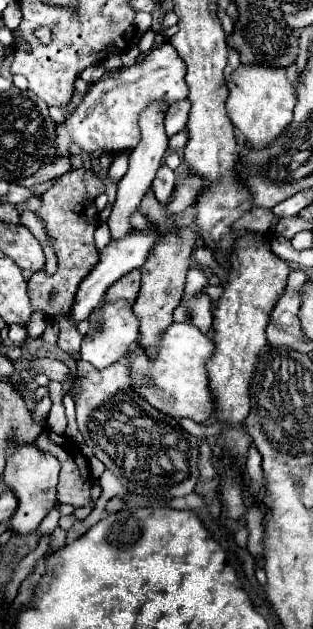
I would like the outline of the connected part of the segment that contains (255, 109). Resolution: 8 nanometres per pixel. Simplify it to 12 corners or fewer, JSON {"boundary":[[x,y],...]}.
{"boundary":[[239,65],[227,115],[251,147],[293,121],[285,69]]}

